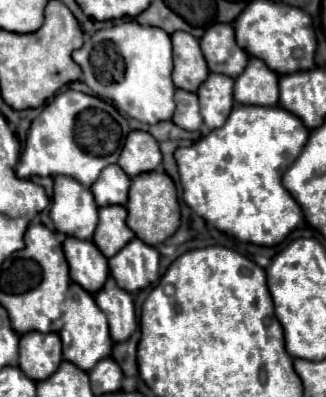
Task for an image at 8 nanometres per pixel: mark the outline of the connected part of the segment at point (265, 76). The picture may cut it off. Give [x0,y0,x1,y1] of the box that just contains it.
[235,57,279,105]

